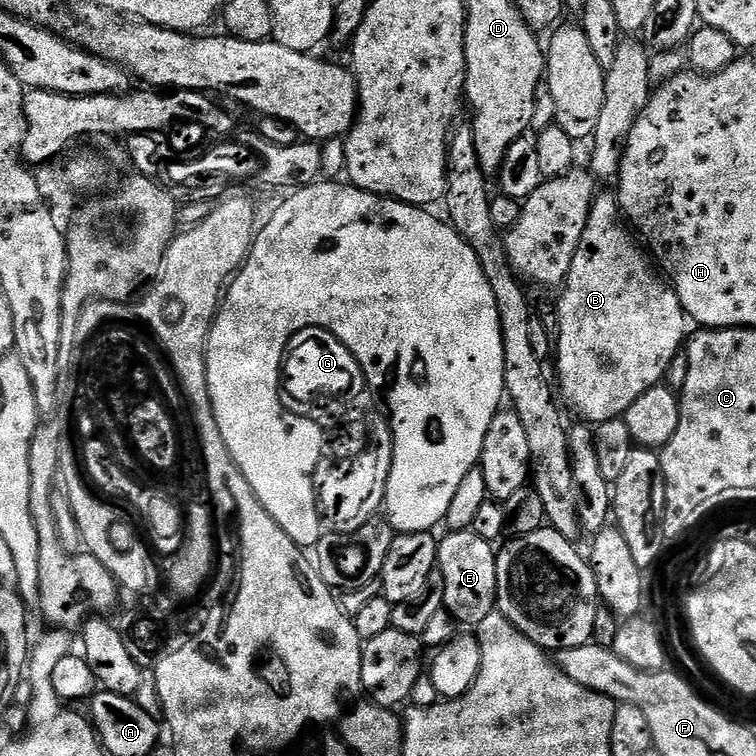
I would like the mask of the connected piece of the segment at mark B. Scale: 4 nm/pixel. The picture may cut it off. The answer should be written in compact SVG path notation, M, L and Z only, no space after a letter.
M601 191L597 195L596 201L592 204L592 213L586 222L586 230L582 230L582 242L578 242L578 250L574 254L574 262L570 262L570 274L568 275L568 279L564 281L562 291L559 293L559 295L561 294L560 309L556 312L556 320L560 323L560 337L557 335L554 340L554 361L556 360L557 372L555 372L555 375L558 377L558 392L562 397L563 403L565 405L568 403L580 415L577 417L581 421L587 422L592 426L601 424L607 420L621 419L626 409L634 402L638 402L638 398L642 398L642 394L646 394L646 390L650 390L653 386L663 381L670 362L680 353L686 344L686 332L684 336L686 317L684 315L684 308L680 305L680 299L676 297L676 289L661 279L657 269L654 267L653 261L646 255L645 249L641 245L640 249L632 241L631 235L633 236L633 233L630 231L629 225L622 219L617 193L615 191Z

